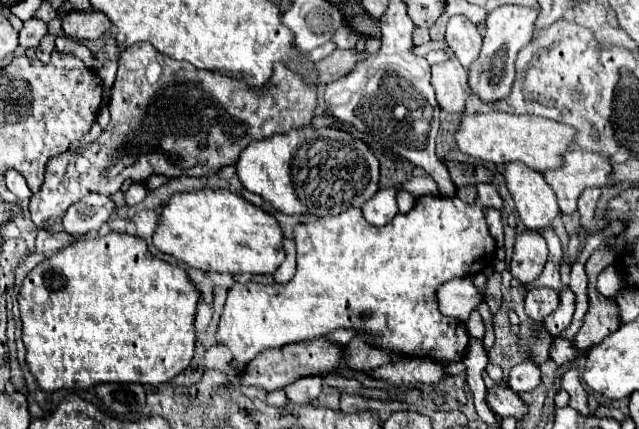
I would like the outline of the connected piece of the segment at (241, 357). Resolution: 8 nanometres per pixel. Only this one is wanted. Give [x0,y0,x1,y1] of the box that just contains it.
[216,183,502,379]

